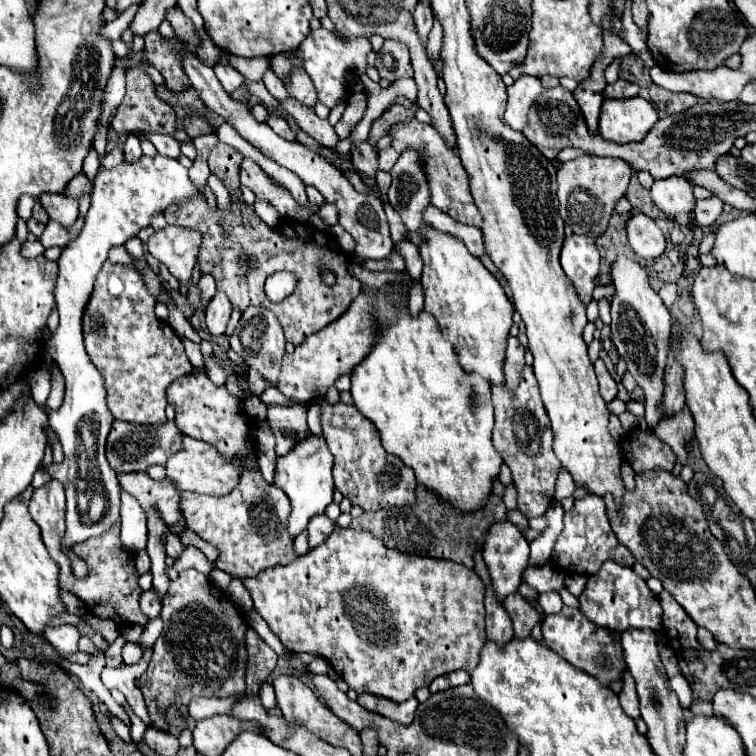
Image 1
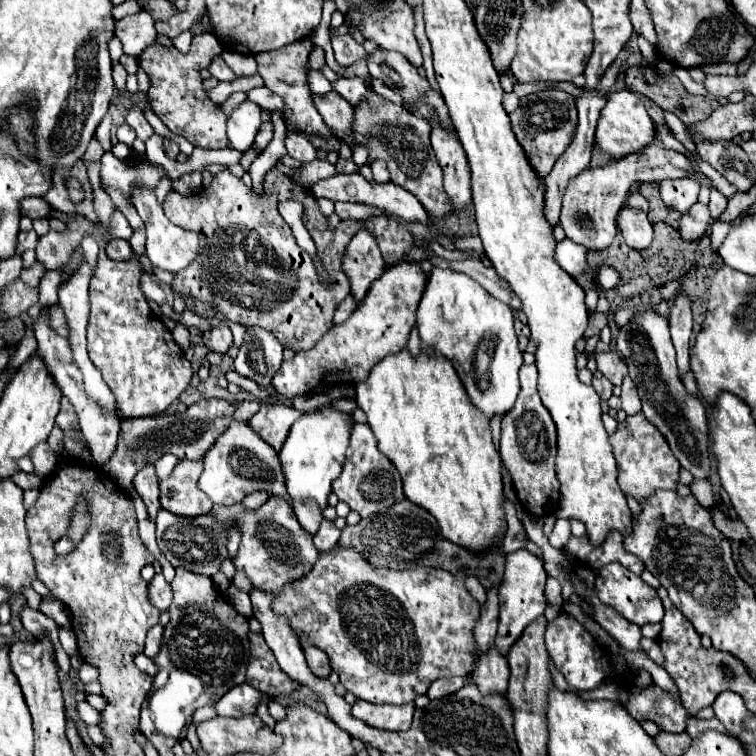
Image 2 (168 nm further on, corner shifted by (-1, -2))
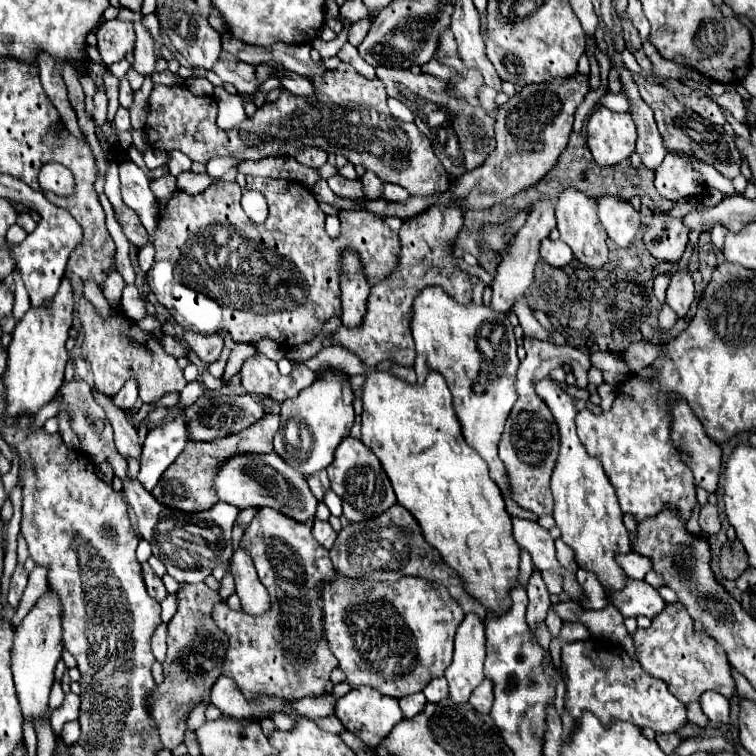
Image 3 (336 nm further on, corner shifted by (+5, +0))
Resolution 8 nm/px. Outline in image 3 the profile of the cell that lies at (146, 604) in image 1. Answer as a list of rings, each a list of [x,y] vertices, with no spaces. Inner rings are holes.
[[[143,564],[143,578],[145,578],[145,584],[147,584],[147,592],[149,592],[157,602],[161,602],[161,600],[167,596],[167,590],[165,590],[161,578],[151,570],[149,564]]]

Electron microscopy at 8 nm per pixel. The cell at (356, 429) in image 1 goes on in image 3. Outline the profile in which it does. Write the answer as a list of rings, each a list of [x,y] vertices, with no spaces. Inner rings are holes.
[[[347,436],[339,444],[339,448],[335,450],[335,460],[327,468],[327,474],[331,480],[331,490],[343,500],[343,514],[351,522],[361,522],[361,520],[379,516],[397,502],[393,486],[387,474],[383,472],[379,458],[371,452],[371,448],[367,448],[361,440],[353,436]]]

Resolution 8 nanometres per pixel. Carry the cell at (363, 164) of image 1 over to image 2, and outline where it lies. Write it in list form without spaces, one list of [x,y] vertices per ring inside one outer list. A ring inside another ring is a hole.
[[[335,90],[319,96],[311,94],[315,108],[323,116],[323,120],[337,132],[341,138],[347,138],[351,134],[351,122],[353,122],[353,106]]]

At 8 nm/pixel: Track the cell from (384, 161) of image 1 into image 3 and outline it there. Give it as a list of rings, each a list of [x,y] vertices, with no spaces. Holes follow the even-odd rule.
[[[367,170],[367,172],[363,174],[361,182],[363,182],[363,188],[365,188],[369,200],[375,200],[375,198],[381,196],[381,186],[383,186],[383,182],[377,178],[375,172],[369,172],[369,170]]]

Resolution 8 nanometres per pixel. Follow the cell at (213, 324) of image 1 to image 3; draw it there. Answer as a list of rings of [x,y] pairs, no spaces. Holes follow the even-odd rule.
[[[185,332],[185,342],[191,346],[191,350],[203,360],[203,362],[215,362],[221,356],[223,350],[223,338],[219,334],[197,334],[197,332]]]

